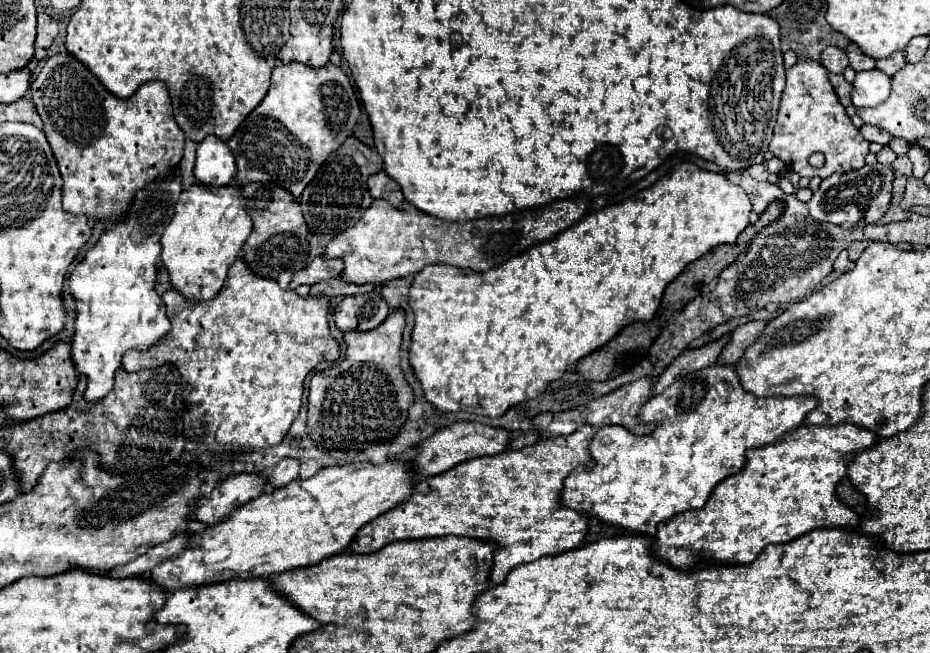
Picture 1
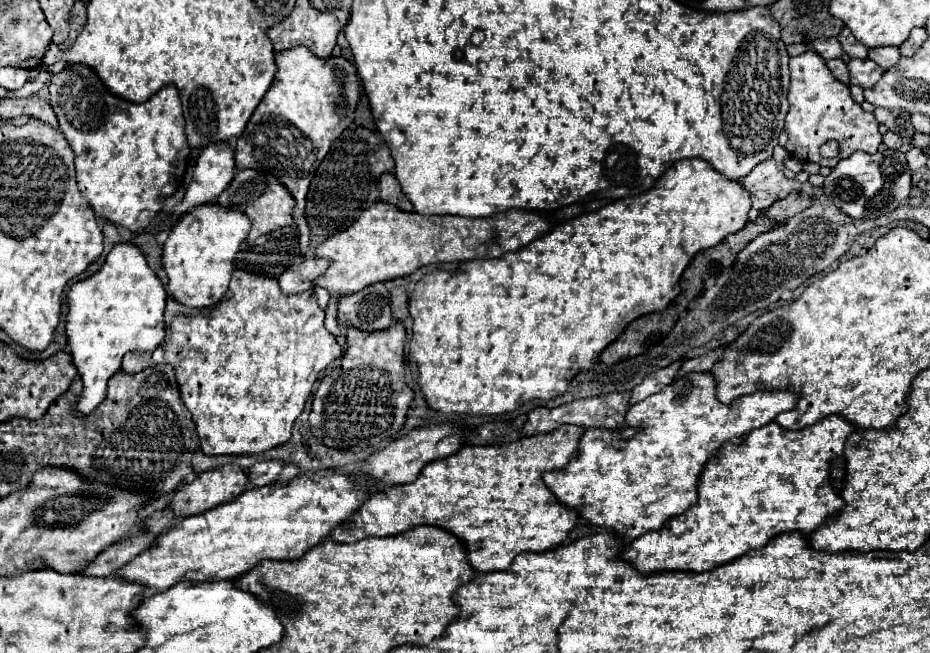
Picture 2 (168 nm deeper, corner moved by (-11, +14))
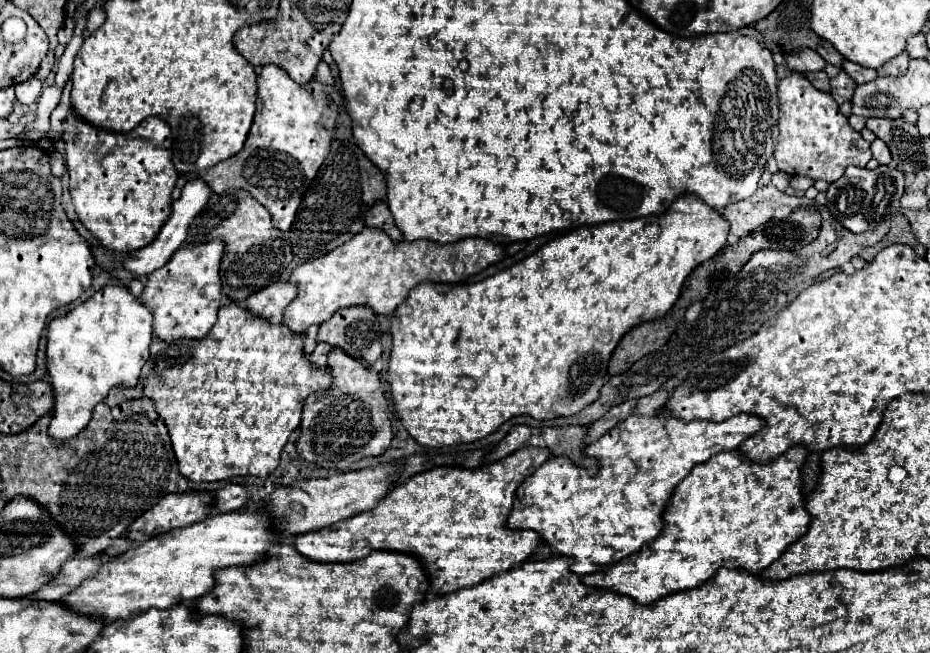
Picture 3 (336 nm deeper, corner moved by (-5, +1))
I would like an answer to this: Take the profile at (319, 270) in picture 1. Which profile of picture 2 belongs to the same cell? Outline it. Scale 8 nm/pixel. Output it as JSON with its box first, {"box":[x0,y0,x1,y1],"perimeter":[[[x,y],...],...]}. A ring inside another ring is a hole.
{"box":[276,258,328,294],"perimeter":[[[306,258],[300,264],[288,266],[276,280],[282,294],[302,294],[312,288],[312,280],[316,280],[324,272],[324,268],[328,268],[328,260]]]}

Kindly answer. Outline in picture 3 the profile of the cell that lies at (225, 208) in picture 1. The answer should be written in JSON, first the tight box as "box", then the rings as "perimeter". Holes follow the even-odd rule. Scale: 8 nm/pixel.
{"box":[140,241,222,341],"perimeter":[[[210,241],[206,245],[184,245],[164,267],[148,275],[148,283],[140,299],[154,313],[154,335],[164,341],[174,341],[180,337],[202,339],[208,335],[222,305],[220,263],[222,241]]]}

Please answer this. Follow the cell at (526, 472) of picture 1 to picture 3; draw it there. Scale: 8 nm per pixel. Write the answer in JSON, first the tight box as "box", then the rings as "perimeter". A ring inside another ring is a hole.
{"box":[296,445,552,593],"perimeter":[[[528,445],[482,469],[434,467],[392,489],[376,509],[362,511],[320,531],[298,535],[296,549],[308,559],[324,563],[350,563],[374,549],[412,553],[422,559],[432,593],[474,587],[526,561],[544,543],[536,531],[510,529],[506,521],[514,507],[518,485],[550,457],[552,453],[546,453],[546,449]]]}

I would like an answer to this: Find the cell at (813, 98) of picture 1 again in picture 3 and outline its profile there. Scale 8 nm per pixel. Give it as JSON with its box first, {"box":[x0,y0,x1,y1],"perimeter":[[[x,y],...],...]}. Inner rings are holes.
{"box":[774,73,872,183],"perimeter":[[[790,73],[778,83],[778,99],[780,99],[780,119],[778,119],[778,141],[774,159],[778,161],[778,169],[788,175],[806,175],[812,179],[824,179],[828,183],[842,177],[848,165],[866,167],[872,159],[870,143],[854,131],[848,119],[840,113],[838,103],[830,93],[822,93],[806,81],[802,73]]]}

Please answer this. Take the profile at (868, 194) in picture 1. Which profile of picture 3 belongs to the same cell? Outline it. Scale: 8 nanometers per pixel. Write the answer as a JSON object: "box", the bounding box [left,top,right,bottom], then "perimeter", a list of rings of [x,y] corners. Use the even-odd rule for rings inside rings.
{"box":[826,165,904,233],"perimeter":[[[878,165],[874,171],[848,167],[844,175],[830,183],[826,197],[828,197],[828,211],[852,233],[864,233],[878,227],[888,217],[896,215],[900,209],[900,199],[904,195],[904,173],[900,169]]]}

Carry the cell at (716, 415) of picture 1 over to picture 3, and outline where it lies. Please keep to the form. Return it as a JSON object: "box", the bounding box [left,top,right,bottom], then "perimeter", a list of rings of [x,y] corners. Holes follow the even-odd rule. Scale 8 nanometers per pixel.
{"box":[508,415,764,575],"perimeter":[[[630,415],[620,421],[614,429],[602,435],[596,443],[586,447],[586,455],[596,457],[602,469],[596,475],[590,475],[584,467],[576,465],[568,457],[552,457],[542,467],[536,469],[520,487],[518,499],[510,513],[508,527],[512,529],[534,529],[542,535],[542,539],[560,555],[574,557],[574,565],[570,567],[578,575],[588,575],[598,569],[610,567],[610,563],[618,563],[624,557],[630,557],[648,545],[662,531],[662,513],[676,489],[676,485],[692,471],[694,465],[708,461],[712,455],[728,449],[736,449],[750,435],[764,429],[764,421],[756,415],[736,415],[722,423],[708,421],[692,421],[686,423],[674,415]]]}

